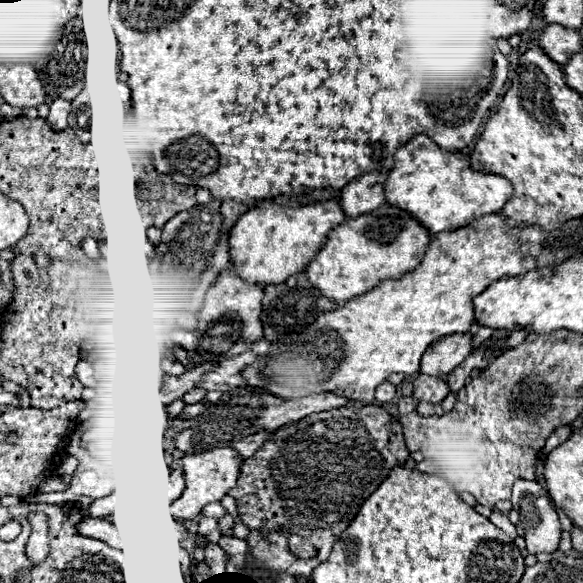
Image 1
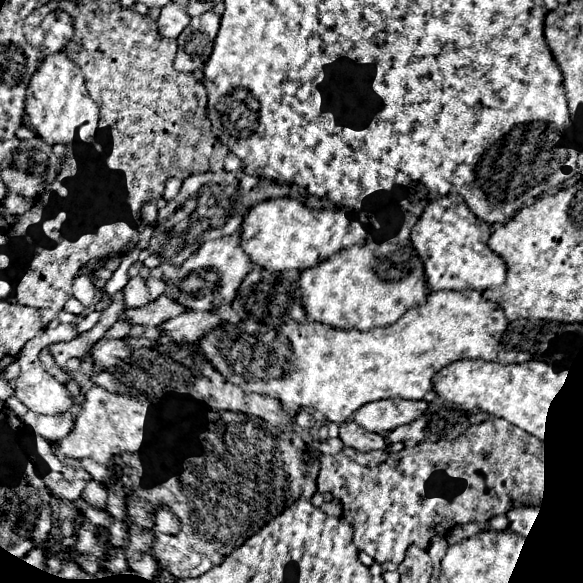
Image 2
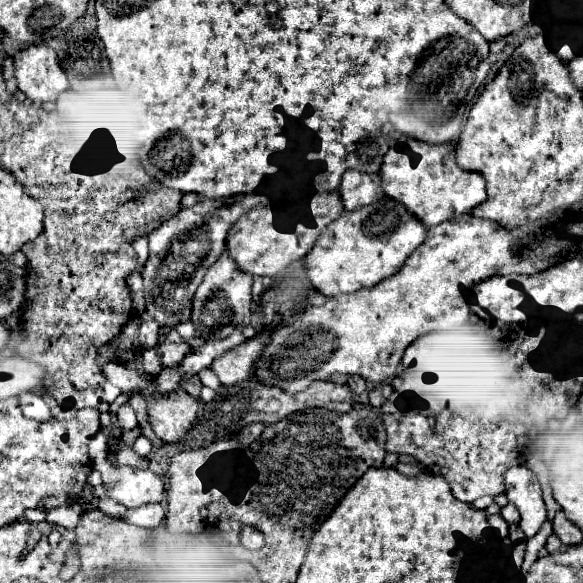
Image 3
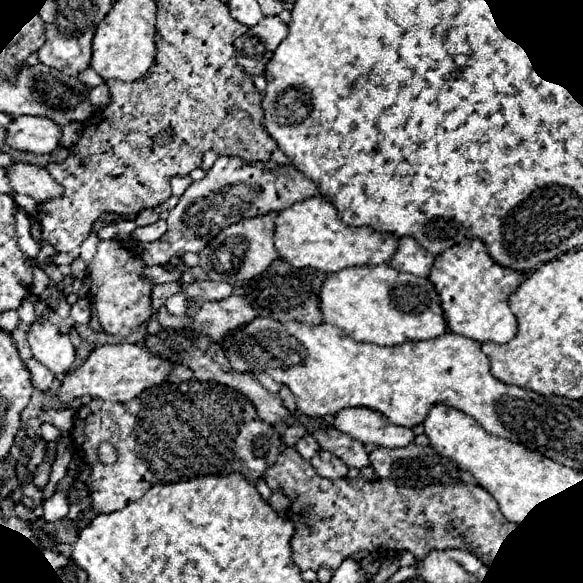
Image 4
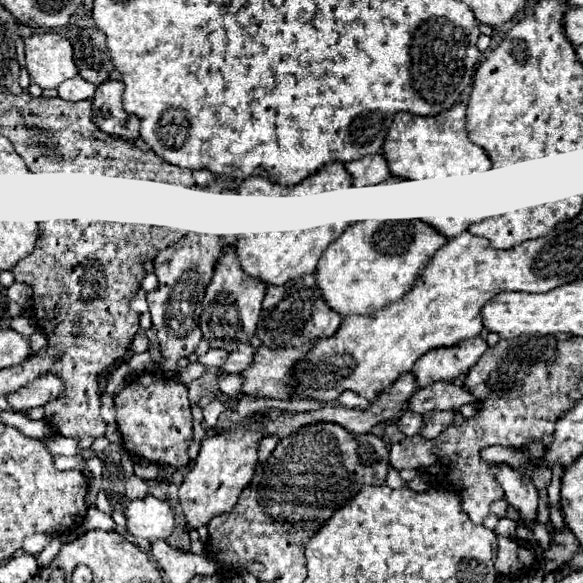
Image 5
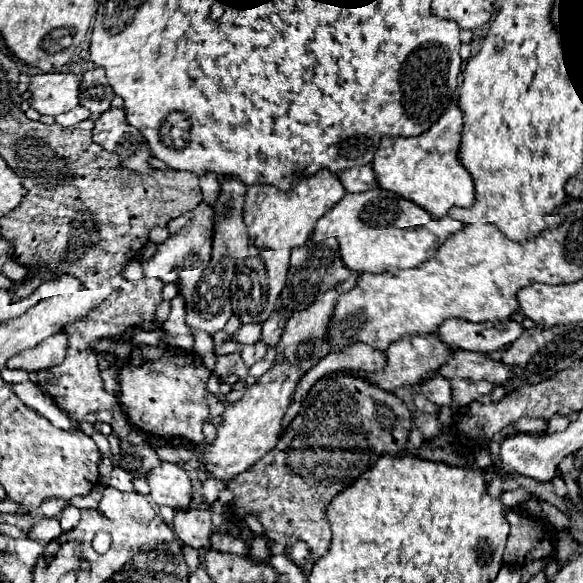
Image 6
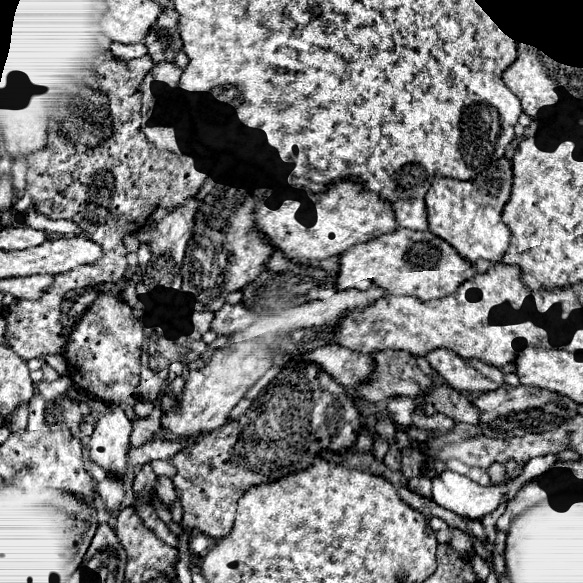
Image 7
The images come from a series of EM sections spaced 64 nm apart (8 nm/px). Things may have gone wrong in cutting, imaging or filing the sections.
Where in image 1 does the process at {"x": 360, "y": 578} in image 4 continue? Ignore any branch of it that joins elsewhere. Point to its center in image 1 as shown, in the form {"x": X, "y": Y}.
{"x": 541, "y": 521}

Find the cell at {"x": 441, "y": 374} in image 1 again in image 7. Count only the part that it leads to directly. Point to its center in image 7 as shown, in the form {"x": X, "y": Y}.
{"x": 461, "y": 375}

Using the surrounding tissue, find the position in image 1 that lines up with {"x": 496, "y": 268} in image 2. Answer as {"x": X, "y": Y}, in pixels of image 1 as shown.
{"x": 499, "y": 181}

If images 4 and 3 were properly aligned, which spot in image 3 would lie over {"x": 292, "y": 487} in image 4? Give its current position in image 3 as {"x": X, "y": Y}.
{"x": 417, "y": 442}

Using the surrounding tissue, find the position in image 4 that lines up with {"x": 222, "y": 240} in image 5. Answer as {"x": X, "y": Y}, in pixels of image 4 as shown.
{"x": 283, "y": 191}

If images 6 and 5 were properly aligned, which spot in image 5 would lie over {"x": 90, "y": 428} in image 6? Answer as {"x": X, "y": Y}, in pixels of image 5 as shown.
{"x": 83, "y": 462}

